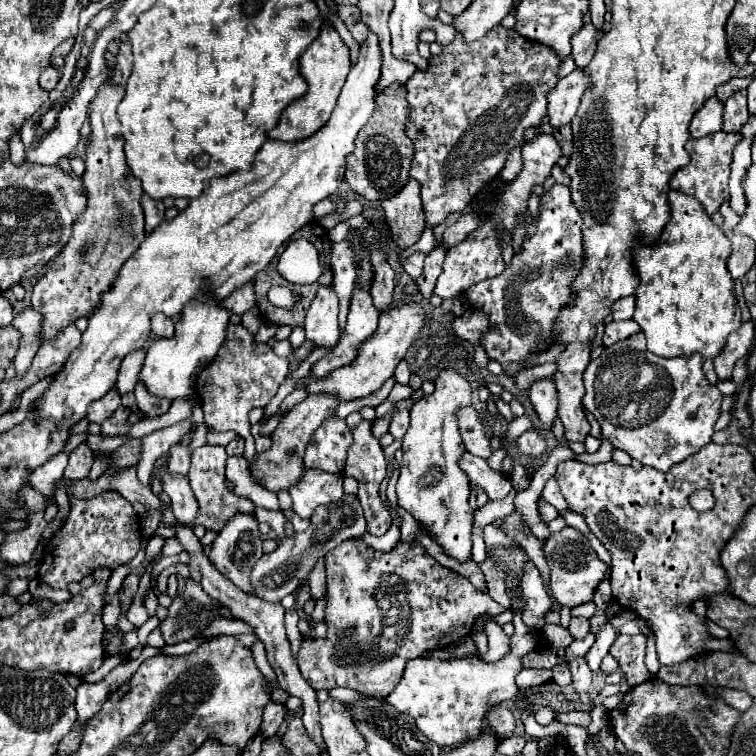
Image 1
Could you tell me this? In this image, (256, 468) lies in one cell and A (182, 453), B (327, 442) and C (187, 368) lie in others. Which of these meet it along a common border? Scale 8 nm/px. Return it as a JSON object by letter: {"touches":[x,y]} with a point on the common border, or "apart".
{"A":"apart","B":{"touches":[311,437]},"C":"apart"}

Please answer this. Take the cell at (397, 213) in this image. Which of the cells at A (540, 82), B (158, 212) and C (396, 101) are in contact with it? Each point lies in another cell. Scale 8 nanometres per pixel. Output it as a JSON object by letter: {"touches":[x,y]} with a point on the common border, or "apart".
{"A":{"touches":[420,199]},"B":"apart","C":{"touches":[396,194]}}

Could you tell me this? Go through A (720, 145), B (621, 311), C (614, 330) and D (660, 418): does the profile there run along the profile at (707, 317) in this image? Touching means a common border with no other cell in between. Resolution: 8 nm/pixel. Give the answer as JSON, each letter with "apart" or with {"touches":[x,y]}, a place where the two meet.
{"A":{"touches":[694,197]},"B":{"touches":[635,306]},"C":{"touches":[637,323]},"D":{"touches":[668,357]}}

